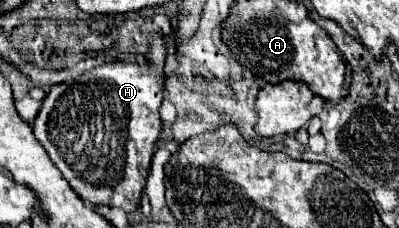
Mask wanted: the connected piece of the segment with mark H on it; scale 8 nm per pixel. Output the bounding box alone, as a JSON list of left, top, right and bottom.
[32,35,166,211]

